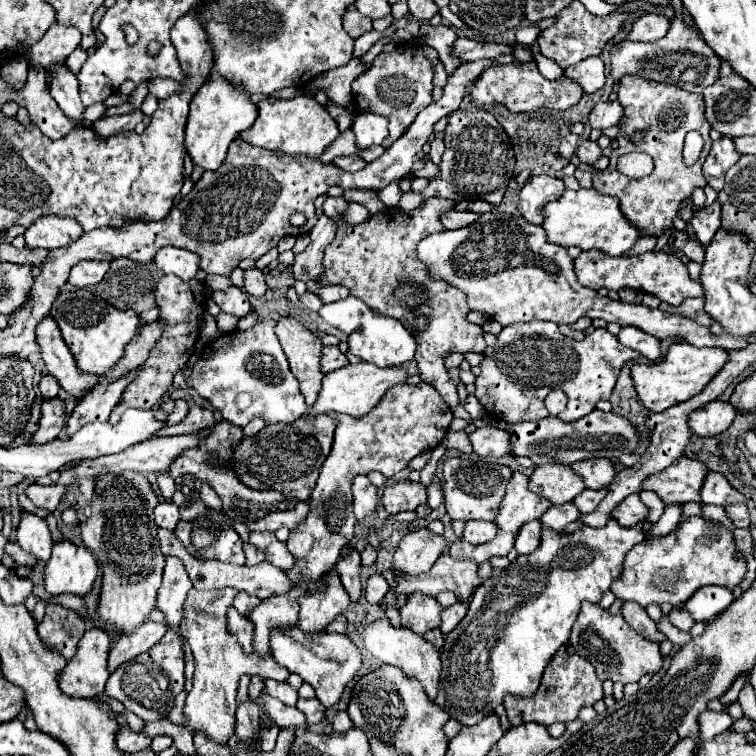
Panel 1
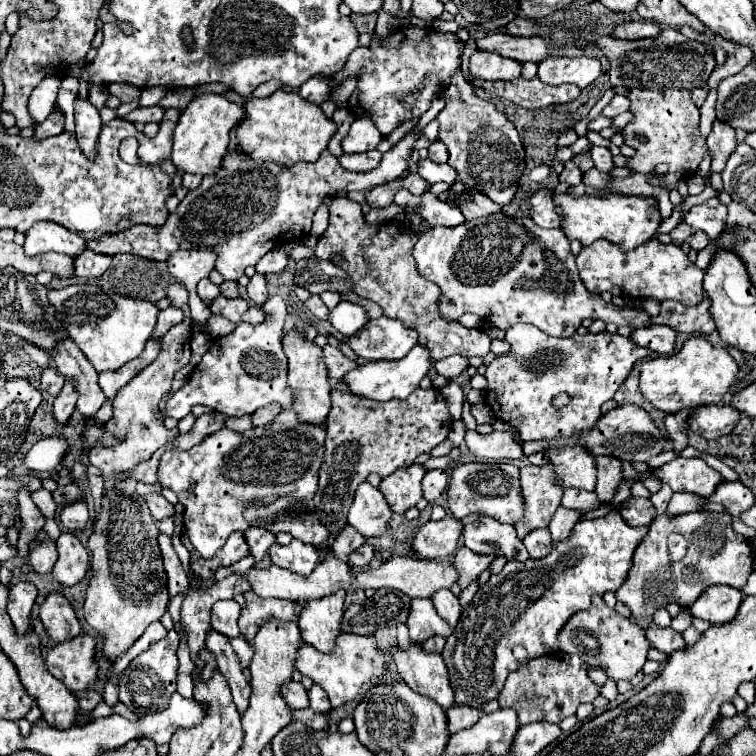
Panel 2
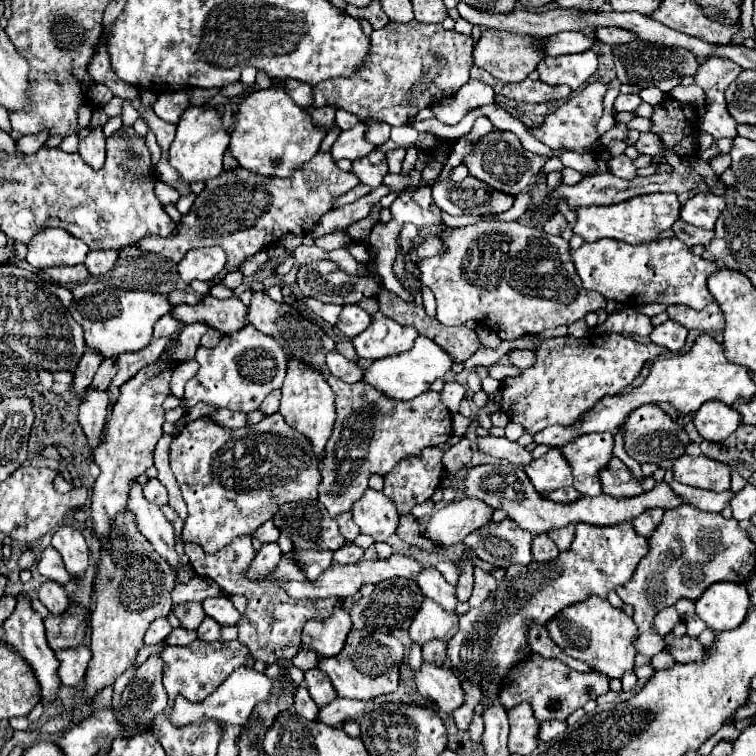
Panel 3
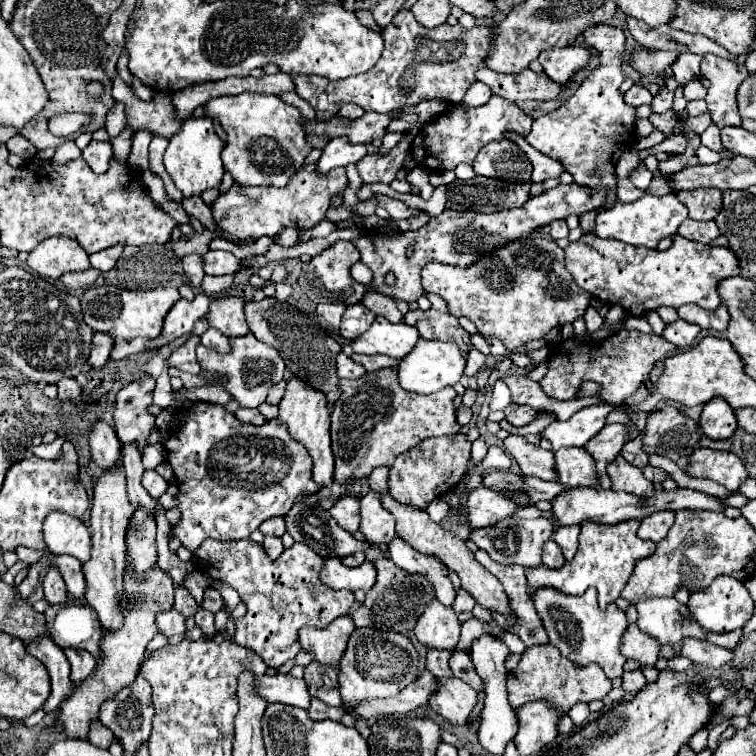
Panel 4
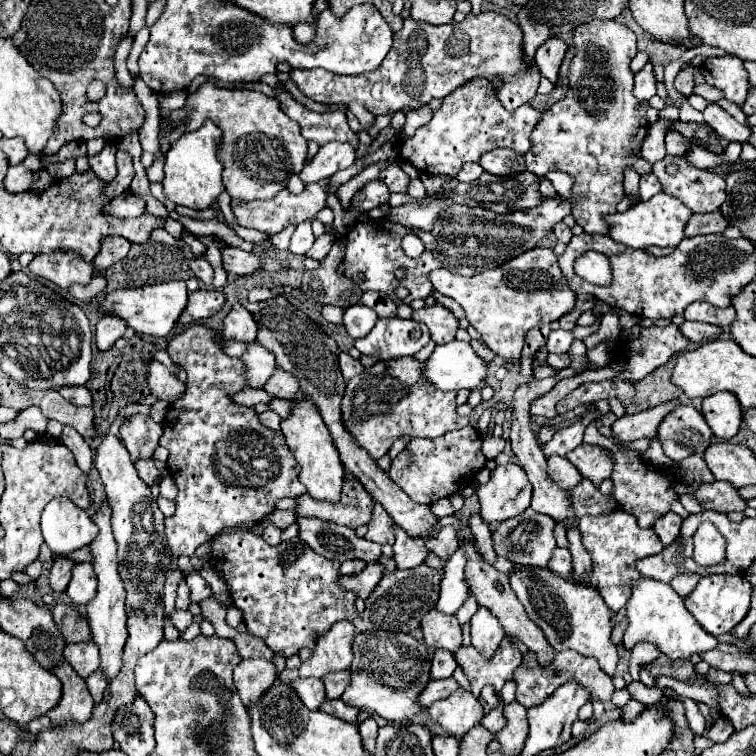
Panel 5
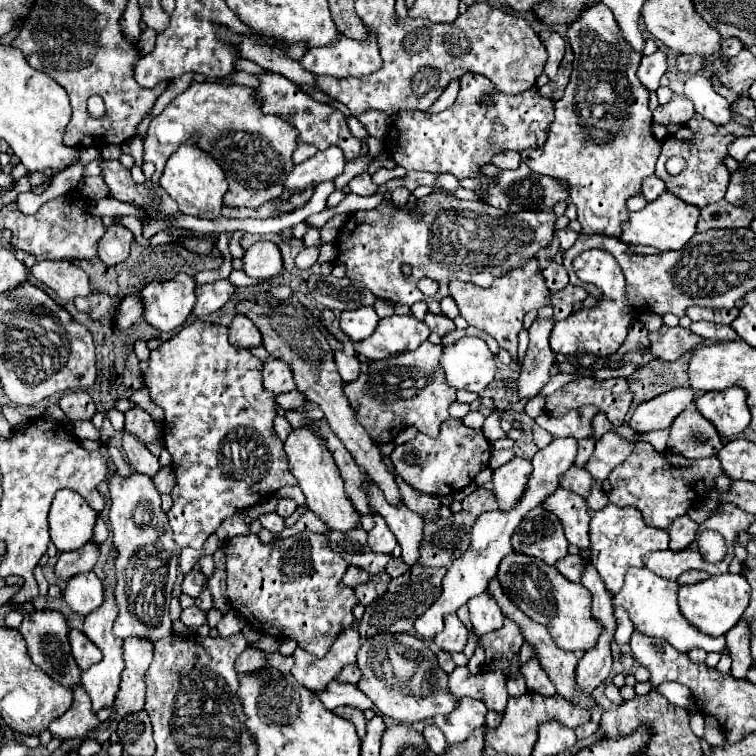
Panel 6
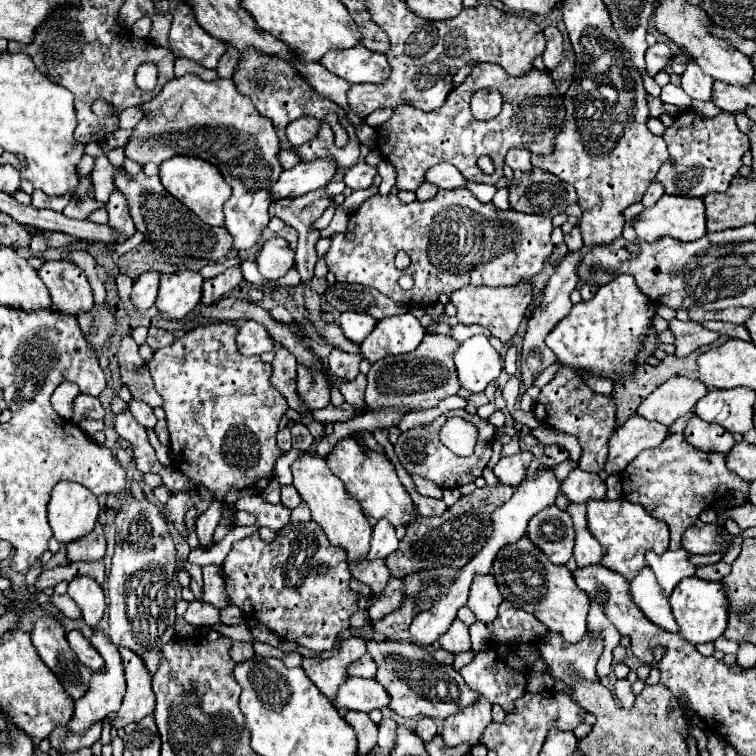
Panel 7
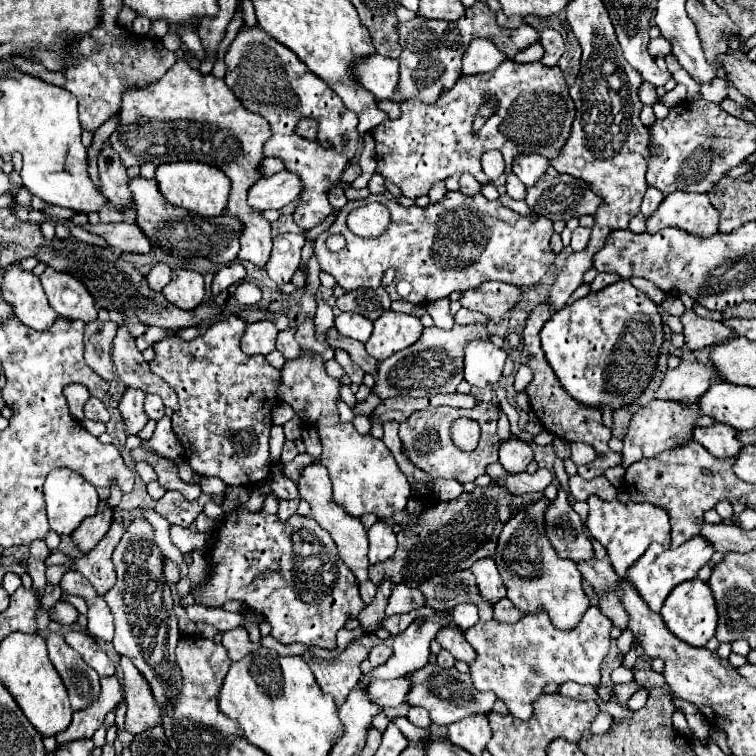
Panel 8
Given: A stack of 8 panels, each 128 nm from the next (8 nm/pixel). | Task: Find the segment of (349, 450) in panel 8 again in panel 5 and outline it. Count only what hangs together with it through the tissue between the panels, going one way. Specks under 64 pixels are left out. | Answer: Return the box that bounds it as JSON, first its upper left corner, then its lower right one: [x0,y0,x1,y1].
[394,526,428,570]

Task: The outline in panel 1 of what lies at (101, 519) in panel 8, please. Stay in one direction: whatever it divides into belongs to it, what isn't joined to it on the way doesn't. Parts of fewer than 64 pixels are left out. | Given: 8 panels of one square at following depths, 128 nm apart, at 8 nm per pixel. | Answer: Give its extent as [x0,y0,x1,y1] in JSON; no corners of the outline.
[38,604,86,660]

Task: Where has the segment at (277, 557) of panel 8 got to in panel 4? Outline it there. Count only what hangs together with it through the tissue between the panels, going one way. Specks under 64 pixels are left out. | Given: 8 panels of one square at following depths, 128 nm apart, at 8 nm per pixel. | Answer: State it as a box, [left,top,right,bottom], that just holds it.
[192,538,354,668]

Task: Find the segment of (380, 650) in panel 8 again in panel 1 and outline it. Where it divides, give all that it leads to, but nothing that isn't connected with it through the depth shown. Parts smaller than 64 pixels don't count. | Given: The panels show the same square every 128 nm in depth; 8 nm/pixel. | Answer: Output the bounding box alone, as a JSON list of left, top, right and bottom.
[296,698,324,724]

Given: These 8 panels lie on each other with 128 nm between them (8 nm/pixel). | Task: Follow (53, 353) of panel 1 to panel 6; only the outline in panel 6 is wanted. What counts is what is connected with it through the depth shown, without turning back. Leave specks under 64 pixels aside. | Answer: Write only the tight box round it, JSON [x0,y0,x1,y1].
[108,472,180,642]

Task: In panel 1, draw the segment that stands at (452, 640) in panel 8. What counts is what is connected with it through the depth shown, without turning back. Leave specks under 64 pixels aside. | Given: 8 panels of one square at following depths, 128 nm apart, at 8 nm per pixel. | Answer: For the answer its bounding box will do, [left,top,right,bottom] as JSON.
[400,592,442,636]

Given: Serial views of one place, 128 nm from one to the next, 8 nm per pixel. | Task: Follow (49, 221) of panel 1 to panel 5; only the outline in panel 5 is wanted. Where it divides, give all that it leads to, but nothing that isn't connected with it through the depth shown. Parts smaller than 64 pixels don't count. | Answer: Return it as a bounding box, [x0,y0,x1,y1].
[28,250,92,288]

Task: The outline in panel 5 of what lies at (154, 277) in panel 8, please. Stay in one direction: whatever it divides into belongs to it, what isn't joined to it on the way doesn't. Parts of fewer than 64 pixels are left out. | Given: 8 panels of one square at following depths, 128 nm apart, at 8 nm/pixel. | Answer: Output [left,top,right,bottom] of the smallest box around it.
[96,316,126,352]

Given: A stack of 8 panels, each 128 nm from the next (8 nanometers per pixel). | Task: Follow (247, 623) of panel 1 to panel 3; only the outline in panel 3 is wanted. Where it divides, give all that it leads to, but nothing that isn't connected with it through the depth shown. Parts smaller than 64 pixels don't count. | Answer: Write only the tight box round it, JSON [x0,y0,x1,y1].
[202,596,240,626]

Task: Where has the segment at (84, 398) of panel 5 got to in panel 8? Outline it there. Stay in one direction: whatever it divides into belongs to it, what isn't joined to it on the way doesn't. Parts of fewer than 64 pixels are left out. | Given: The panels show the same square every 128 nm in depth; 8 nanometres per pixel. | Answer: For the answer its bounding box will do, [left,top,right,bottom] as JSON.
[84,396,110,424]

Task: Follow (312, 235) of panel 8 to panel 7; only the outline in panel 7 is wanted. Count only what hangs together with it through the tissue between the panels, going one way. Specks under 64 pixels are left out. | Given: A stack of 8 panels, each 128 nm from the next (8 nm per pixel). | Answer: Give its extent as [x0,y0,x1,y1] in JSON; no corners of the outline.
[341,187,377,213]

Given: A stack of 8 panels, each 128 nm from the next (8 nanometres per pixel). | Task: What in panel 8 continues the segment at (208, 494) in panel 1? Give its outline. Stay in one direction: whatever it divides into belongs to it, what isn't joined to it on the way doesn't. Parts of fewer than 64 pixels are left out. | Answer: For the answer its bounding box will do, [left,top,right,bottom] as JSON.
[150,316,280,488]

